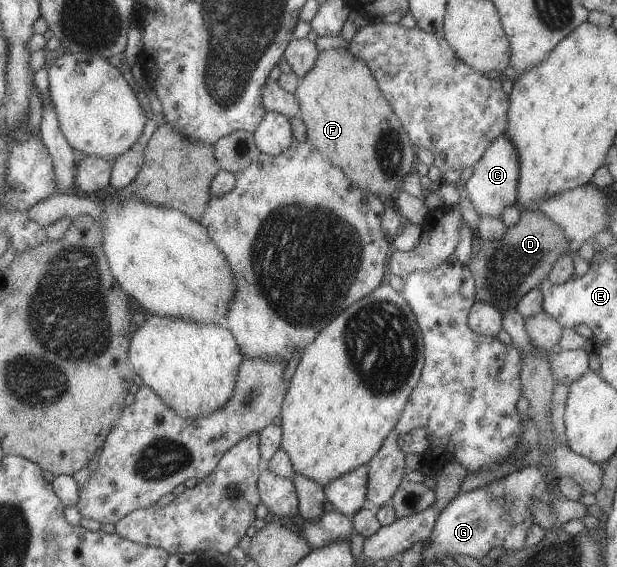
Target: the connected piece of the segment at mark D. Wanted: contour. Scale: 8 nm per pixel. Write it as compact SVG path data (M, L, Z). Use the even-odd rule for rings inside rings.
M521 209L519 223L509 227L504 237L480 240L476 244L469 266L475 279L477 299L494 304L502 313L514 309L530 290L548 279L555 263L566 255L572 255L572 251L563 227L540 209Z

